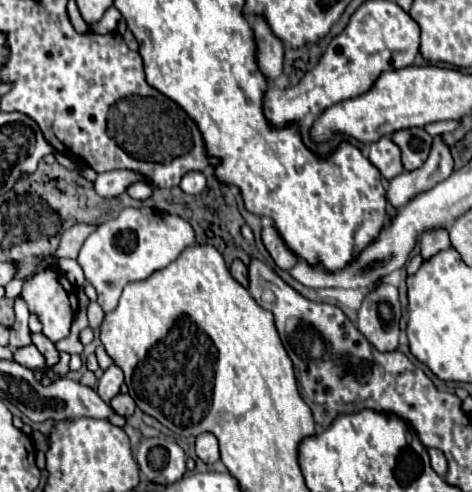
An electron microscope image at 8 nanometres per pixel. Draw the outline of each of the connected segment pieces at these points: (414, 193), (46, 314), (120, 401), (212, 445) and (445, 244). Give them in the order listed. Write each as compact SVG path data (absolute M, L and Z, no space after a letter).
M436 135L432 151L430 151L428 159L424 161L424 165L414 171L404 171L402 175L398 175L390 181L388 203L392 207L404 207L410 199L418 197L420 193L424 193L430 187L448 179L452 169L454 169L452 153L450 153L448 145L444 143L442 135Z
M44 271L40 275L36 275L34 279L26 281L24 283L24 289L20 293L24 297L24 301L28 303L30 311L36 313L42 321L42 333L50 339L50 341L62 341L70 335L70 325L74 321L74 315L78 313L78 299L76 299L76 293L74 293L74 287L72 283L62 275L62 273L56 273L56 271Z
M118 393L118 395L110 401L110 407L116 411L116 415L126 417L126 419L128 419L128 417L134 413L134 409L136 409L134 401L130 399L130 395L122 395L122 393Z
M206 433L206 435L200 435L196 437L196 455L200 461L212 465L220 459L220 453L218 453L218 441L214 439L214 435Z
M436 227L436 229L430 229L430 231L424 231L422 233L422 259L430 259L432 255L436 255L438 251L442 249L448 249L450 247L450 239L448 239L448 229L444 227Z

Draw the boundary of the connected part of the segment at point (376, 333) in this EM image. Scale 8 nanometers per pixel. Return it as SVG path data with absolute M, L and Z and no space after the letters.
M382 283L378 289L370 291L362 307L358 309L358 331L366 341L382 353L398 349L400 337L400 303L398 289L394 285Z

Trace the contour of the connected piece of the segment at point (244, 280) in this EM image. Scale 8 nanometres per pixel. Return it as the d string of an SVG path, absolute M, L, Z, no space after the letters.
M234 259L234 263L230 265L230 273L242 287L248 287L248 269L240 259Z

